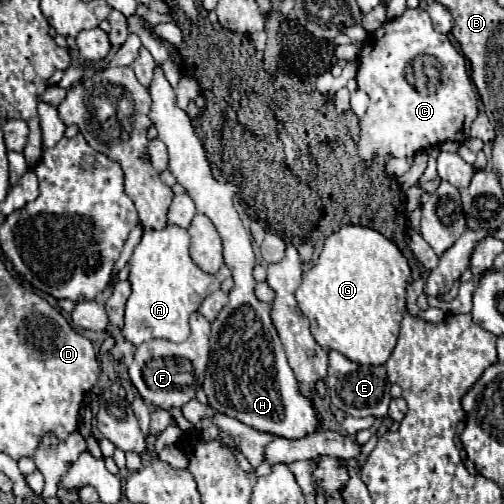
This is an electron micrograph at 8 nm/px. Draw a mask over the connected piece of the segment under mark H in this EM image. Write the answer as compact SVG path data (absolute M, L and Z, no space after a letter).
M160 66L154 68L154 78L150 82L150 120L158 130L158 138L168 146L168 168L176 176L178 184L186 188L186 194L194 200L198 212L206 214L216 226L224 242L224 262L232 270L234 288L230 290L230 302L212 322L210 336L210 362L202 390L206 394L226 394L232 400L232 418L274 436L282 438L304 438L320 428L320 412L314 402L304 396L298 388L298 380L286 360L284 346L272 324L270 304L260 302L254 294L256 280L252 270L256 266L250 234L246 232L234 204L234 188L218 182L212 176L212 166L204 142L192 124L190 116L176 106L176 94L170 82L164 78Z

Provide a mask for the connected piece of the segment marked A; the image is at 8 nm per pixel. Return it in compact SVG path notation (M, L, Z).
M168 224L164 230L144 232L140 244L136 246L136 250L130 258L130 276L128 276L128 280L132 282L132 294L126 302L126 318L124 318L124 326L122 326L124 338L128 342L132 342L134 346L140 346L154 338L164 338L170 342L184 342L190 334L190 326L188 326L190 314L196 312L200 308L200 304L204 302L204 298L210 296L214 290L218 290L221 283L230 276L230 270L226 266L222 266L216 274L202 272L192 262L188 248L190 248L188 232L184 228L176 228L172 224Z

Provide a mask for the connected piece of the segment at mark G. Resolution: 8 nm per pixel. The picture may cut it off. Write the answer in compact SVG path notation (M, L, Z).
M348 224L326 238L320 258L296 290L296 300L322 348L328 346L356 364L382 366L398 340L408 280L410 264L394 242L372 228Z

